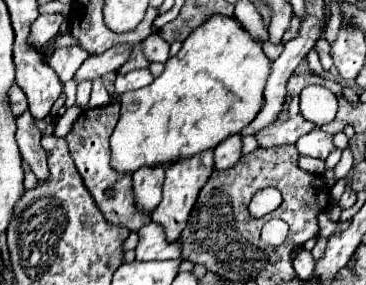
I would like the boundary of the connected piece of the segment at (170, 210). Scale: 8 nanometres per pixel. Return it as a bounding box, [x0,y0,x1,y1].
[152,150,214,242]

